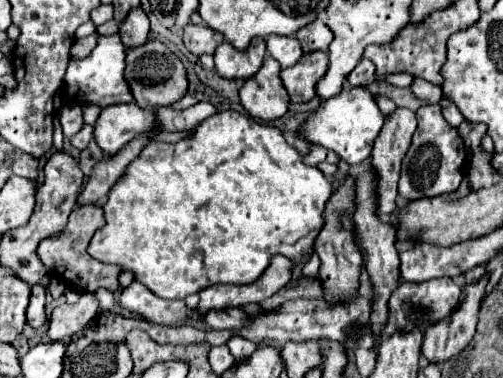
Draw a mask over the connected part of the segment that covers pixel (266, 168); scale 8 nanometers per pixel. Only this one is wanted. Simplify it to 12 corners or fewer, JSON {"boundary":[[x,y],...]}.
{"boundary":[[238,111],[152,141],[88,253],[164,299],[314,253],[334,191]]}

